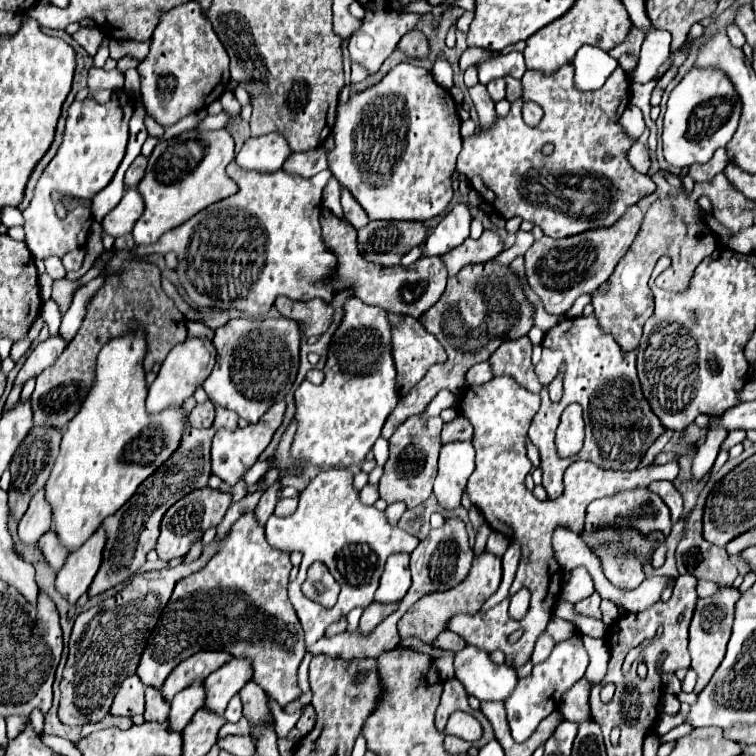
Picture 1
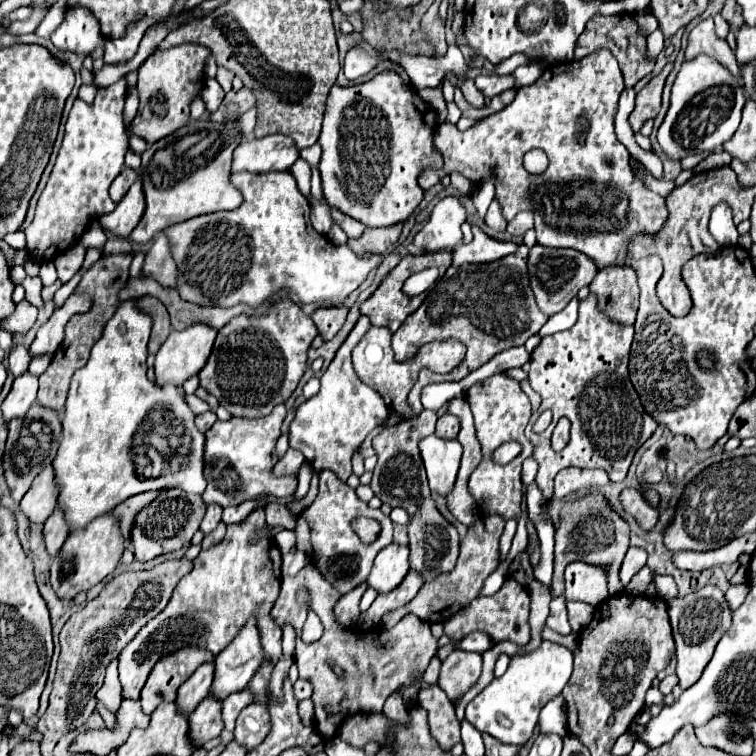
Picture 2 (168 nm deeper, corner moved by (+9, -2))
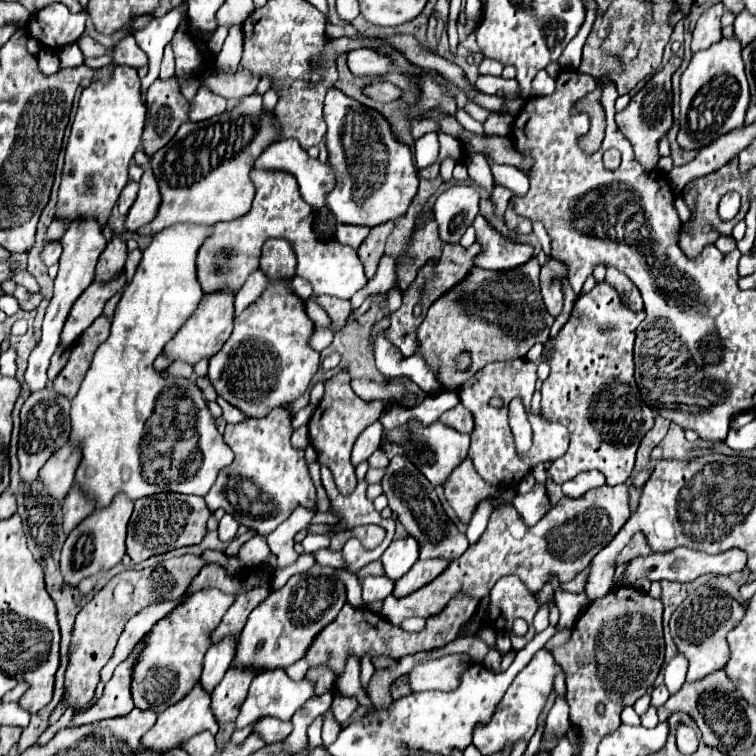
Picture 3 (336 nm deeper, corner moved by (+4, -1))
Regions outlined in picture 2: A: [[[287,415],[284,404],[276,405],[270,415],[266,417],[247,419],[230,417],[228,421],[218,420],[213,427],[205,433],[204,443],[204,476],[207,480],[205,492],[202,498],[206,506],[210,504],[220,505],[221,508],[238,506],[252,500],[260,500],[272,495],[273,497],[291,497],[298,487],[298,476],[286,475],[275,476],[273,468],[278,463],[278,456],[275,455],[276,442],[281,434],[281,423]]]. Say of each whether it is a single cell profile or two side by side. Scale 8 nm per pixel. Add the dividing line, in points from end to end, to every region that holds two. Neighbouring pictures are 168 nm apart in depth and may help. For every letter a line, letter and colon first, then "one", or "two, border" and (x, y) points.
A: one

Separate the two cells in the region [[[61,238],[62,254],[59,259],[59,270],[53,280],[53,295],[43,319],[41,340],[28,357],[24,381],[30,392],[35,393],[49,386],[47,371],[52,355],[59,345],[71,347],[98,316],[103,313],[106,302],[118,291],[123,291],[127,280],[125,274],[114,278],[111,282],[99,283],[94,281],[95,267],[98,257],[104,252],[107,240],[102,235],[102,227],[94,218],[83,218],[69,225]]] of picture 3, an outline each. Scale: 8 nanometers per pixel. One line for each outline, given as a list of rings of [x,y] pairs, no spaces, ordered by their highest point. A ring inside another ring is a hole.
[[[83,218],[76,220],[73,224],[69,225],[66,233],[61,238],[61,246],[63,247],[62,254],[59,259],[59,270],[56,278],[53,280],[53,295],[49,301],[48,307],[43,319],[41,340],[35,346],[33,352],[28,357],[26,371],[24,373],[24,381],[30,392],[35,393],[43,388],[49,386],[47,383],[47,371],[50,367],[52,355],[56,353],[59,347],[60,332],[67,320],[68,313],[72,309],[74,301],[79,298],[80,294],[92,284],[95,276],[95,267],[98,257],[104,252],[107,246],[107,240],[102,235],[102,227],[94,218]]]
[[[124,273],[111,282],[93,281],[74,301],[60,332],[59,345],[70,348],[79,338],[79,334],[82,334],[103,313],[107,300],[118,291],[123,291],[126,281]]]

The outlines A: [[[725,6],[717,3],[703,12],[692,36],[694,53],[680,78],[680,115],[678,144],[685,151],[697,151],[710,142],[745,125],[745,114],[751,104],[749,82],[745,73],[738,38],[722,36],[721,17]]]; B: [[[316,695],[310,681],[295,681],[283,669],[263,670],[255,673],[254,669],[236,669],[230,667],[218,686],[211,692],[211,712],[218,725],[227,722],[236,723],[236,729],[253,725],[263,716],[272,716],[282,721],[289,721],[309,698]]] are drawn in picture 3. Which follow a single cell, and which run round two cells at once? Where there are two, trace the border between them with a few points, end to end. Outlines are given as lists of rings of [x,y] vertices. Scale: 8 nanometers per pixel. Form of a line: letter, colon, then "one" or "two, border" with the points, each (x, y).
A: two, border (722, 36), (718, 41), (694, 53)
B: two, border (255, 673), (248, 686), (247, 693), (240, 704), (235, 720)

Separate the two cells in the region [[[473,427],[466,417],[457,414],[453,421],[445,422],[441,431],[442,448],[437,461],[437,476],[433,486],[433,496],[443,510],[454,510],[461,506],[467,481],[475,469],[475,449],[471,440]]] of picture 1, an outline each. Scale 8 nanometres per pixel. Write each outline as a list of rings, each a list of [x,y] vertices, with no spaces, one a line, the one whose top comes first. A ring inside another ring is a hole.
[[[457,414],[453,421],[445,422],[441,431],[441,442],[452,443],[453,441],[471,441],[473,427],[466,417]]]
[[[471,441],[445,443],[439,451],[433,496],[443,510],[461,506],[467,481],[475,469],[475,449]]]

